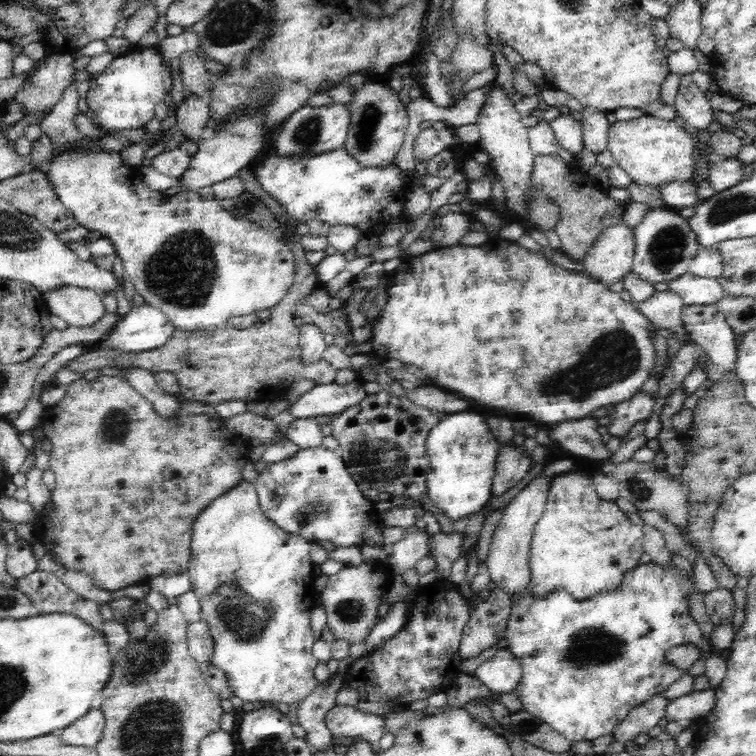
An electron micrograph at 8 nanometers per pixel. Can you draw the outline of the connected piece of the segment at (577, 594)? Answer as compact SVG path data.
M582 470L556 475L550 482L548 492L544 514L537 521L531 538L528 594L544 597L549 592L565 590L576 600L584 600L596 593L612 592L613 589L620 588L624 573L636 568L640 564L640 556L645 552L642 527L630 522L614 501L606 502L603 498L598 498L590 476Z

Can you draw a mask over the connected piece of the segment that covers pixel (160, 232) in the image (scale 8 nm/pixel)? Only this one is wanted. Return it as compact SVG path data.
M76 81L68 84L60 102L41 120L41 132L50 137L53 155L44 167L58 200L68 209L79 226L88 231L98 231L114 247L114 255L120 257L128 282L132 282L135 292L140 294L150 306L162 310L166 319L186 332L204 329L206 333L216 333L228 329L230 320L236 316L246 316L273 309L294 284L296 260L280 238L258 224L235 217L222 208L219 200L207 200L197 192L181 192L168 196L163 192L136 192L130 188L134 178L134 167L124 165L120 152L70 149L74 142L81 142L85 134L74 123L78 114L78 89Z

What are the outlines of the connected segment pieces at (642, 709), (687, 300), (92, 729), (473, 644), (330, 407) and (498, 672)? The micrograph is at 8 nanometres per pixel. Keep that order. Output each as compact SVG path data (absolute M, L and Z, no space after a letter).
M657 693L657 696L650 698L645 704L636 705L628 716L616 726L612 735L612 744L626 744L634 742L634 739L642 733L658 725L658 722L665 717L665 710L668 704L668 694Z
M688 273L670 280L668 290L679 294L686 306L706 306L727 297L718 279L700 278Z
M95 707L62 731L61 740L71 747L95 747L101 740L104 728L104 713Z
M503 588L492 590L477 608L470 610L470 620L464 626L459 654L461 659L474 658L505 638L511 613L511 598Z
M359 380L345 385L321 384L300 395L287 409L296 419L338 414L358 404L366 395L363 382Z
M508 648L500 649L489 660L478 666L476 678L490 689L493 694L510 694L520 685L523 674L520 661L512 655Z

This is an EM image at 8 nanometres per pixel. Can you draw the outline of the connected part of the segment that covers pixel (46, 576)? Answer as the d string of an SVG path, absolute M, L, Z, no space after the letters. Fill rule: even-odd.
M36 570L28 576L16 579L14 588L30 597L36 614L72 614L102 630L105 622L98 603L86 600L70 590L52 572Z

